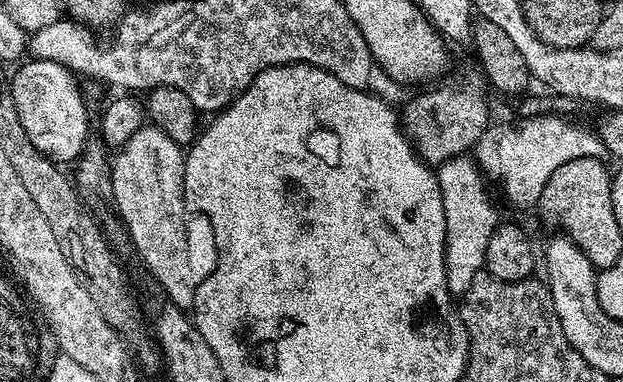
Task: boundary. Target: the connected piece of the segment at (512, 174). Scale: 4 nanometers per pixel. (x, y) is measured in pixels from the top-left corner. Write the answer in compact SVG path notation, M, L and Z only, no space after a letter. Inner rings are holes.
M538 114L535 118L522 118L519 122L502 122L491 124L480 136L478 145L472 151L473 157L477 160L482 172L487 179L496 181L502 185L504 193L510 197L514 206L535 206L539 205L542 197L542 189L548 184L552 172L560 168L560 164L568 164L568 160L580 160L581 158L607 157L606 146L602 142L601 133L585 130L566 118L557 118L554 114Z

